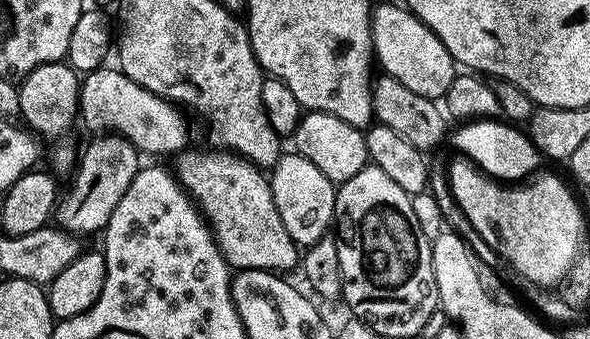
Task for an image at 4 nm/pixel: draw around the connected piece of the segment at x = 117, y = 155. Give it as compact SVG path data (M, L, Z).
M100 134L90 140L92 142L88 144L84 154L82 151L73 171L75 183L65 190L57 203L59 229L79 236L98 235L106 230L109 216L113 216L113 208L117 208L121 196L129 192L129 184L133 184L133 176L137 176L141 168L139 149L120 134Z

